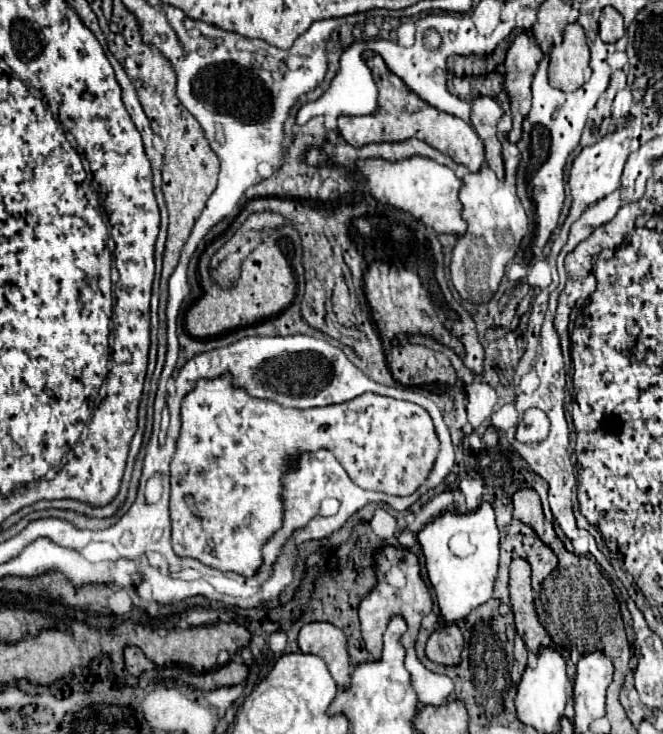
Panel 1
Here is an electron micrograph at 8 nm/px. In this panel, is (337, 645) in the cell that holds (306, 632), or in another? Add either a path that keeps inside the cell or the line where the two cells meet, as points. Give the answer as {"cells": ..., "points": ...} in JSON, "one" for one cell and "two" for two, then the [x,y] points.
{"cells":"one","points":[[321,639]]}

